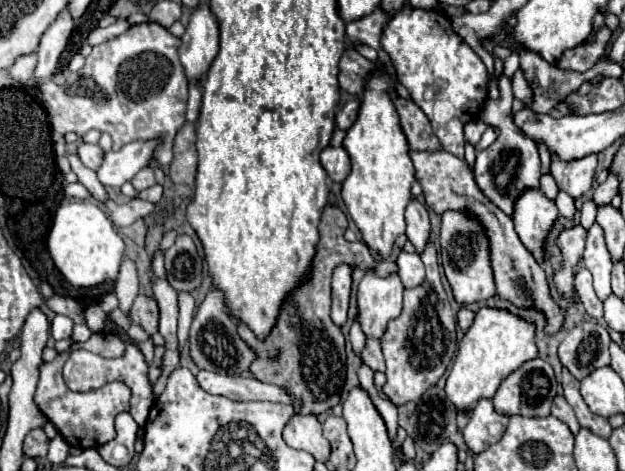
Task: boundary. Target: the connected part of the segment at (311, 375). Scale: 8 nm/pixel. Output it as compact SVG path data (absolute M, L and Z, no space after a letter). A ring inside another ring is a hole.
M326 206L320 222L320 242L312 262L312 278L306 280L296 292L288 296L282 306L280 318L266 340L258 340L252 330L238 322L238 332L246 338L246 344L254 350L256 358L250 364L250 372L256 380L282 386L290 396L294 396L302 406L296 406L298 414L318 416L340 402L340 394L346 380L346 352L344 352L344 336L340 328L330 320L330 280L332 270L340 264L348 264L352 268L372 270L378 276L390 276L398 270L396 262L384 260L376 262L370 250L362 242L350 243L344 240L344 230L348 222L340 208ZM336 246L344 246L348 252L336 252Z

